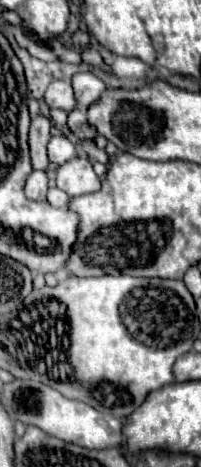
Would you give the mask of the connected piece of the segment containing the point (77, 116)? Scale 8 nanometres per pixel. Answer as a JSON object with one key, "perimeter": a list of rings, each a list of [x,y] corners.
{"perimeter":[[[74,108],[74,110],[68,114],[68,128],[72,130],[72,134],[74,134],[76,138],[94,140],[96,146],[100,146],[100,148],[106,148],[106,144],[108,144],[108,140],[106,140],[104,136],[98,136],[96,130],[88,124],[86,112],[84,112],[82,108]]]}

